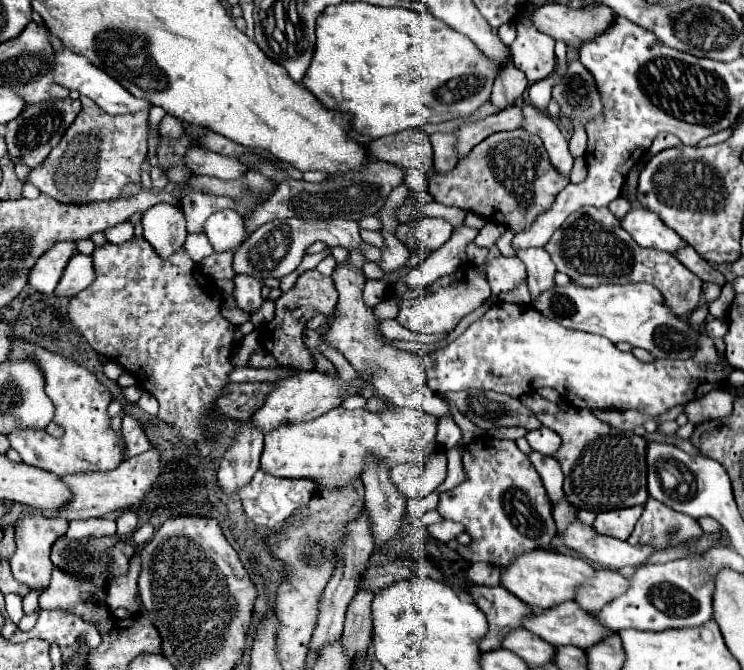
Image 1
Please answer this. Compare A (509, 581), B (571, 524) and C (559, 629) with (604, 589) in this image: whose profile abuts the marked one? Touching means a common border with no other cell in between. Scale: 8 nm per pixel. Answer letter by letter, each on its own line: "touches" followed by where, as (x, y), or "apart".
A: touches (582, 584)
B: touches (610, 568)
C: touches (580, 606)

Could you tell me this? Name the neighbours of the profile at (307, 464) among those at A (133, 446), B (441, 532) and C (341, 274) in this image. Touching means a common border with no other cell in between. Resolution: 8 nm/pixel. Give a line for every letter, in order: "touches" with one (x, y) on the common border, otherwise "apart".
A: apart
B: apart
C: touches (415, 409)

